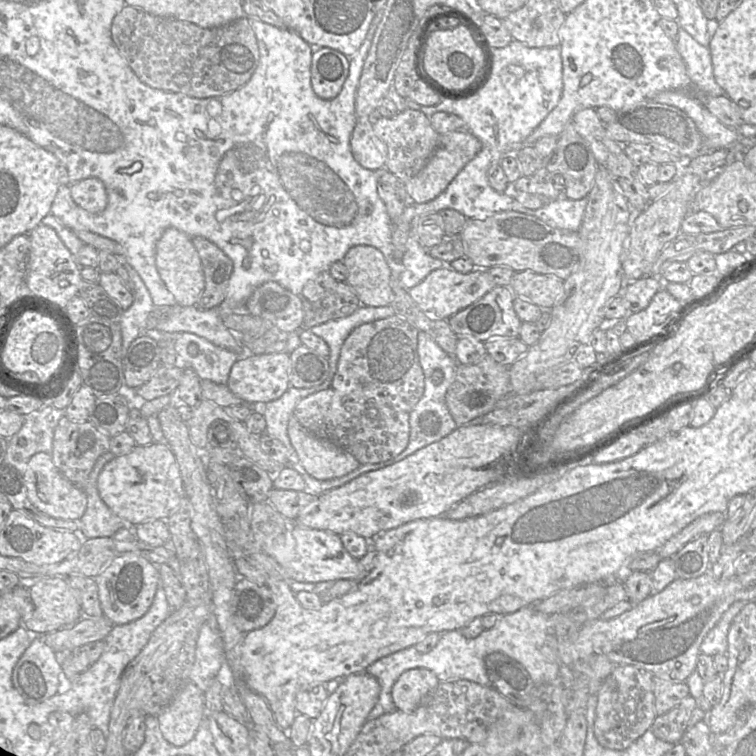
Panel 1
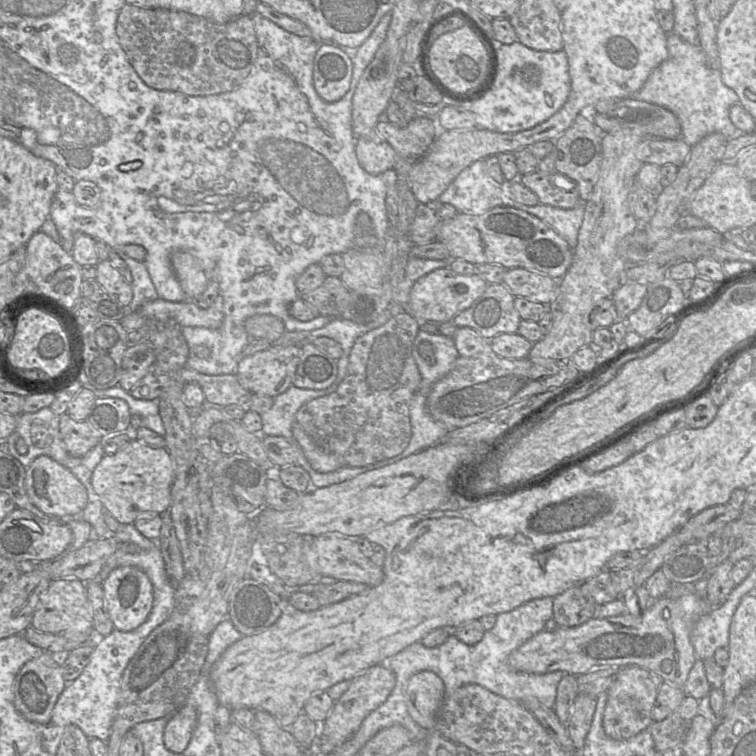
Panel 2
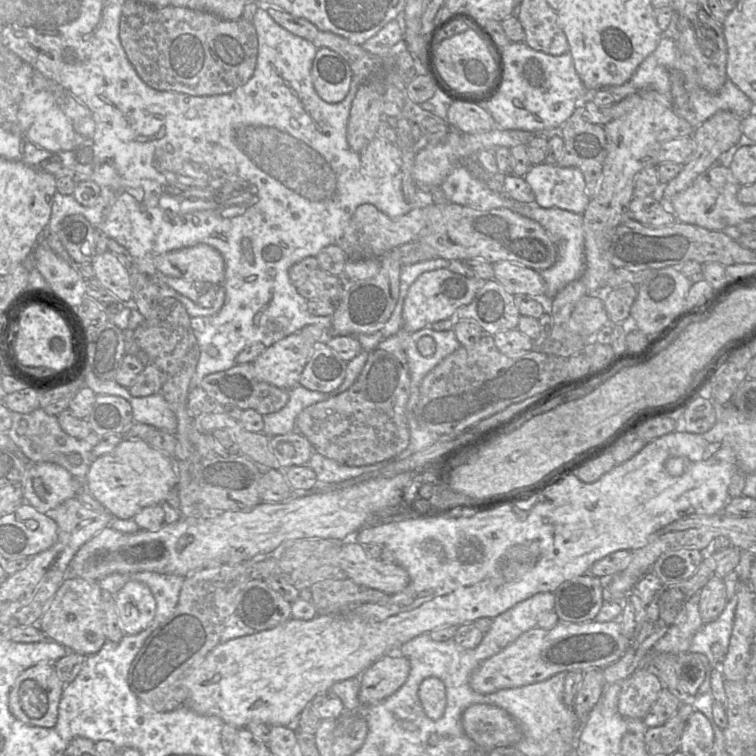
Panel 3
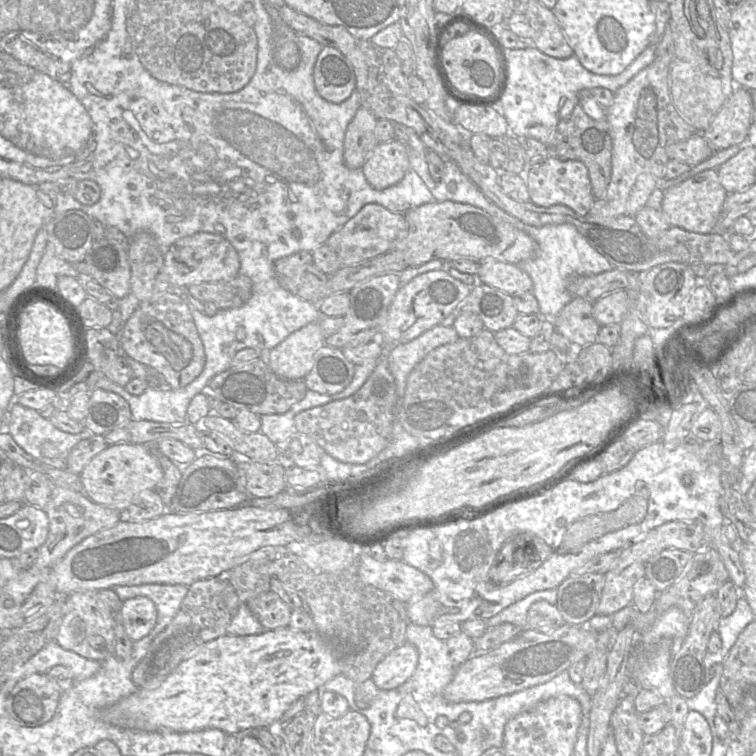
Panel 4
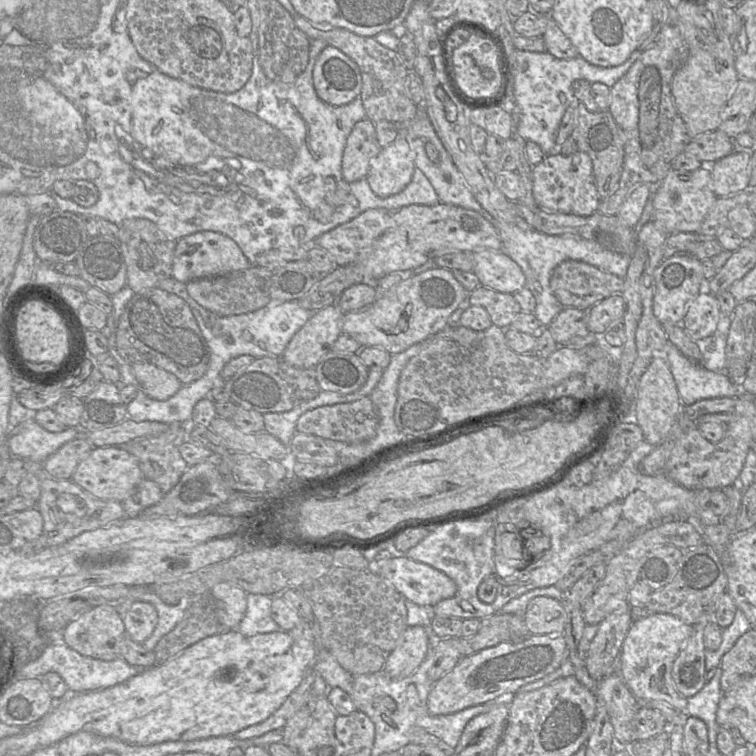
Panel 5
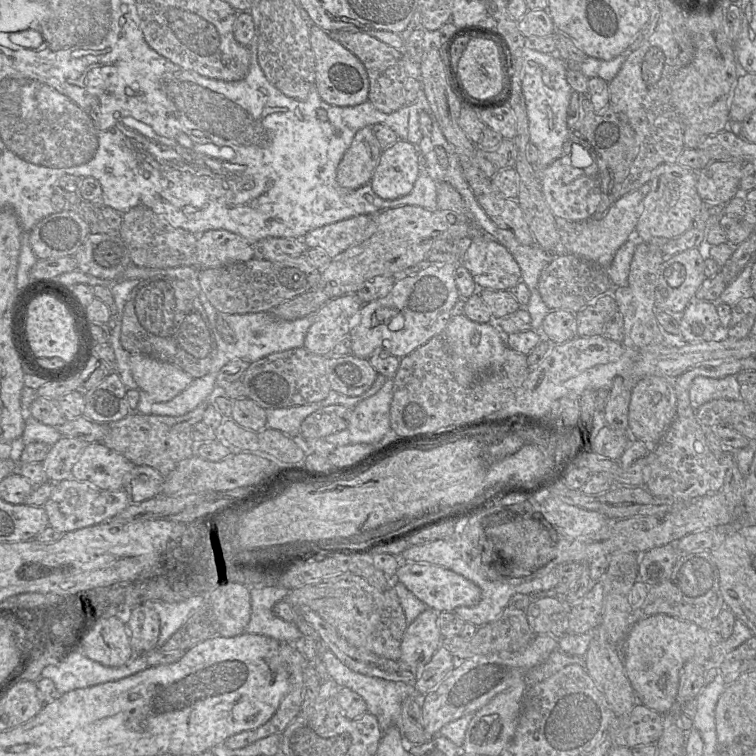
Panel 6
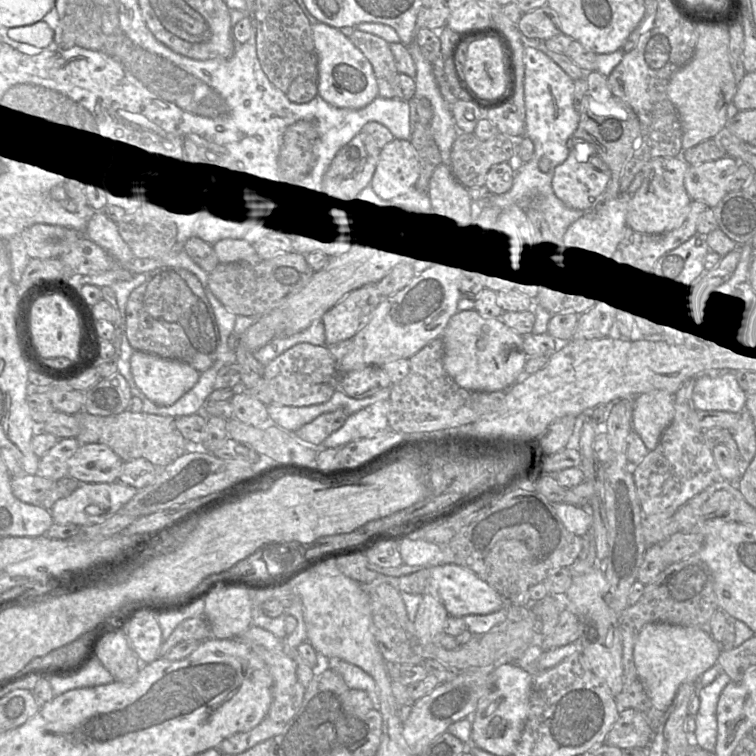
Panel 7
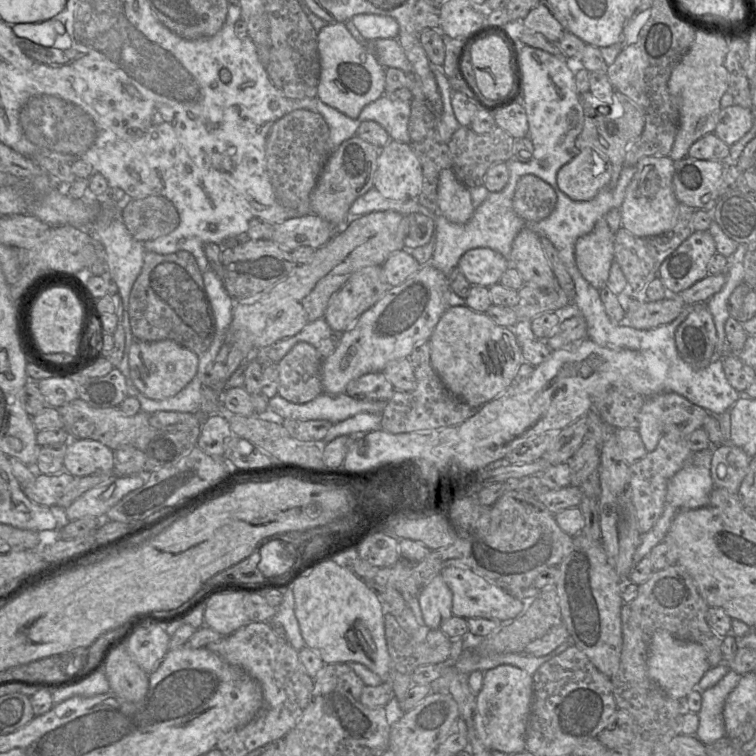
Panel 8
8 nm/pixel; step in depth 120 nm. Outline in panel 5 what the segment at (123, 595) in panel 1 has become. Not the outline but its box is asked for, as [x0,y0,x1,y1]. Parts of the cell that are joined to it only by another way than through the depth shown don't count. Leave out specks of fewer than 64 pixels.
[122,601,158,644]

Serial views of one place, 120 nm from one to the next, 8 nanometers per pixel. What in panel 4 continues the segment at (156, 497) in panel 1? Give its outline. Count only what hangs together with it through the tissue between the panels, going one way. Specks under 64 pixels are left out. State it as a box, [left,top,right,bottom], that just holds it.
[80,443,163,511]

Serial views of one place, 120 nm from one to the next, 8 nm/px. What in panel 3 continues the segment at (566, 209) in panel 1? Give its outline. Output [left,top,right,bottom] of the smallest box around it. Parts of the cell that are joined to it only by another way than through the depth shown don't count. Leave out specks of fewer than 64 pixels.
[514,202,584,301]

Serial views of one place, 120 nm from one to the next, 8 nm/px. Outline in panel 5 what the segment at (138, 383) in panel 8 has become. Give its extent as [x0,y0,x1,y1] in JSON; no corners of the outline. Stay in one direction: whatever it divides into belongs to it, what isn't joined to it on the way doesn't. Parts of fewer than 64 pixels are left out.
[131,363,182,400]

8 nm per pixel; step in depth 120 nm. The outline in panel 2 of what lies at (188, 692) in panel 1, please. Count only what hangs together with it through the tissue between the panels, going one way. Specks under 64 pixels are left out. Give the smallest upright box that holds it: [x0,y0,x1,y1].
[163,705,198,754]

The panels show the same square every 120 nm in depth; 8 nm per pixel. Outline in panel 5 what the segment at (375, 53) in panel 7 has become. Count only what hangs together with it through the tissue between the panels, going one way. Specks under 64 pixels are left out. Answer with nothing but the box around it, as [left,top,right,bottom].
[293,15,421,125]

